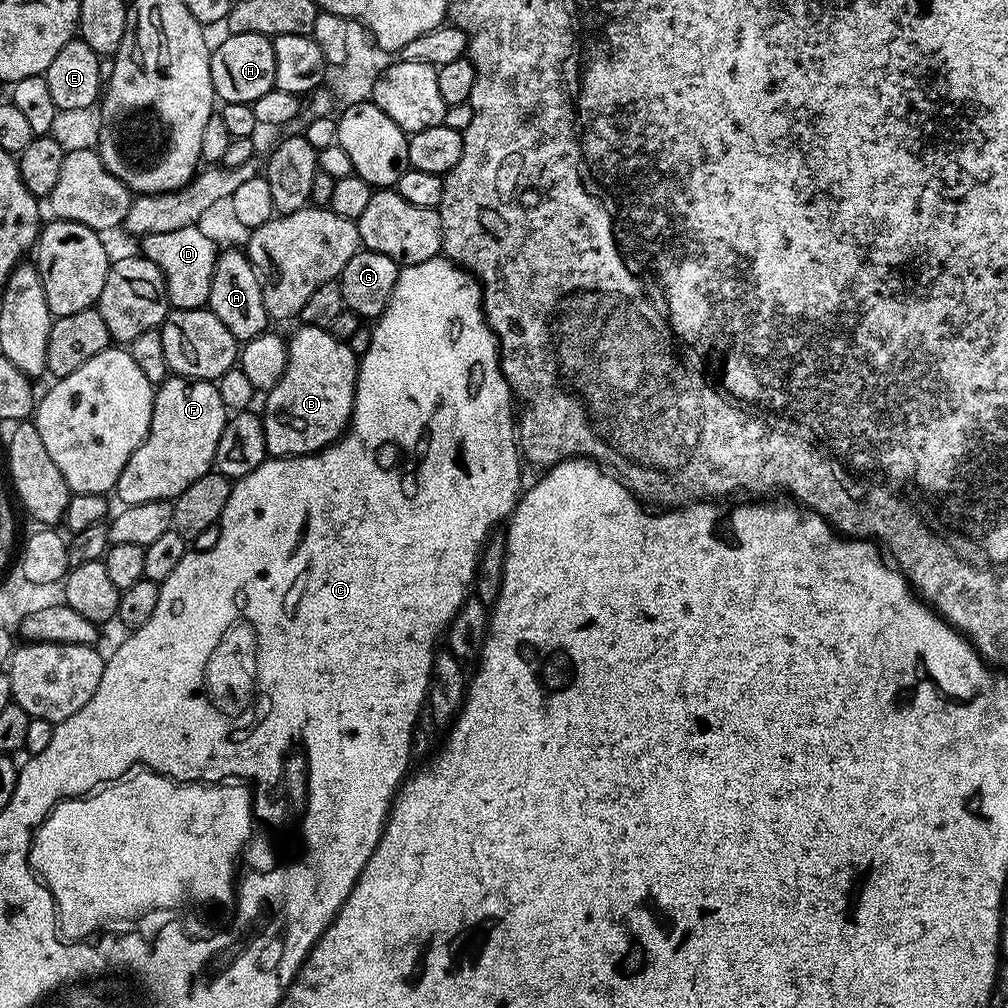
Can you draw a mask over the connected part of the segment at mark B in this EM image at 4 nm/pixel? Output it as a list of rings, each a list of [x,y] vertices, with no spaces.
[[[304,324],[288,340],[288,361],[282,378],[267,393],[262,419],[268,456],[308,456],[335,444],[352,422],[352,407],[356,397],[357,353],[352,353],[351,343],[334,338],[331,331]]]

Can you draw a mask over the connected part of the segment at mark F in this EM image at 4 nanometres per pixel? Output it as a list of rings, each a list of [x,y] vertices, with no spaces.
[[[169,375],[152,397],[150,430],[142,446],[130,454],[130,462],[126,462],[116,483],[114,492],[120,495],[119,503],[171,502],[190,482],[198,482],[202,474],[213,471],[225,419],[226,409],[213,381]]]

